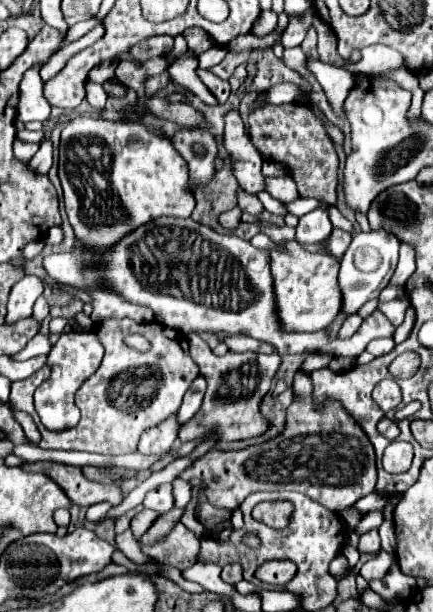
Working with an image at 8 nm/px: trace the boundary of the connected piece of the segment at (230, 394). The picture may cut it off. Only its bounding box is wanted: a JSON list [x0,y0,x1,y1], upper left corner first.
[178,335,282,441]

